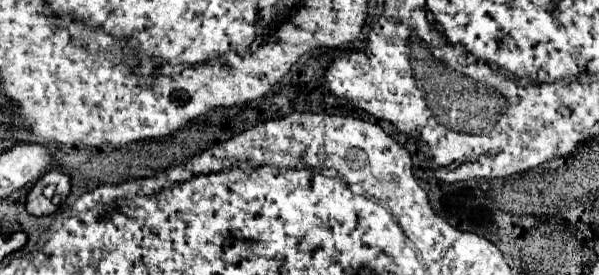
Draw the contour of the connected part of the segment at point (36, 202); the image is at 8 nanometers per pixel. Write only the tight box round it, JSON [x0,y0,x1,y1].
[27,166,71,216]

